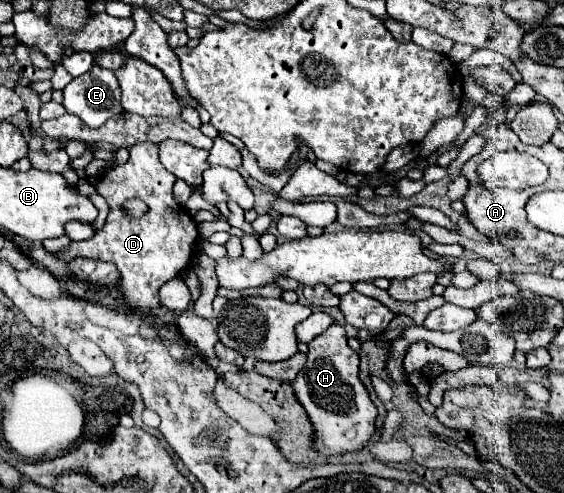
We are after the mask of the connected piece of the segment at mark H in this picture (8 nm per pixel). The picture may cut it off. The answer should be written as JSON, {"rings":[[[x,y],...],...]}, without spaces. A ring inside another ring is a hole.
{"rings":[[[333,323],[325,333],[309,341],[307,363],[293,381],[295,395],[303,403],[315,427],[315,449],[323,455],[359,451],[375,433],[377,409],[359,381],[359,355],[347,345],[345,329]]]}

